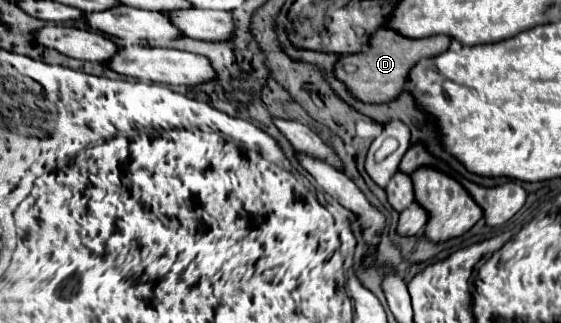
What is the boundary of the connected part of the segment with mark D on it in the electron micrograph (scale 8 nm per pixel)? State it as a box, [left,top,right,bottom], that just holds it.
[335,29,451,103]

